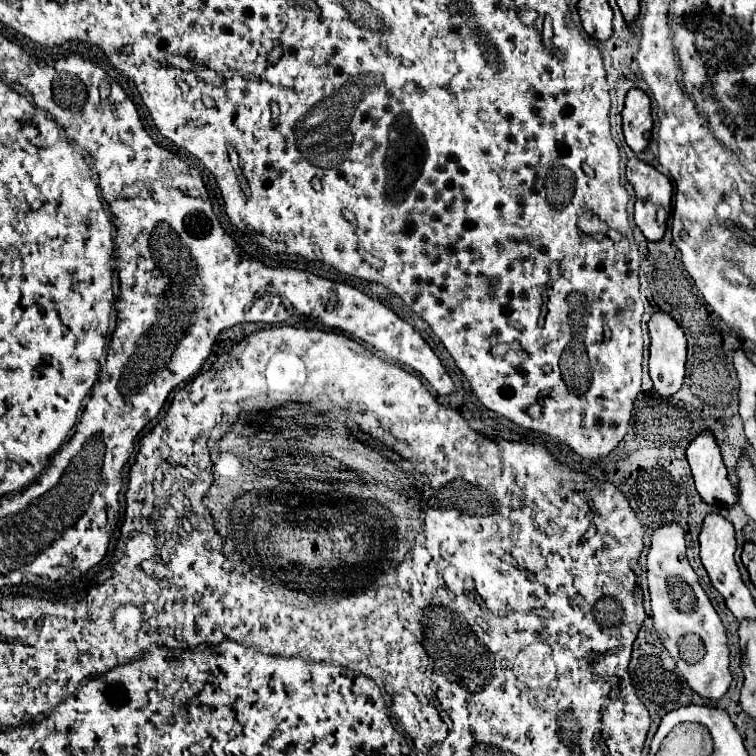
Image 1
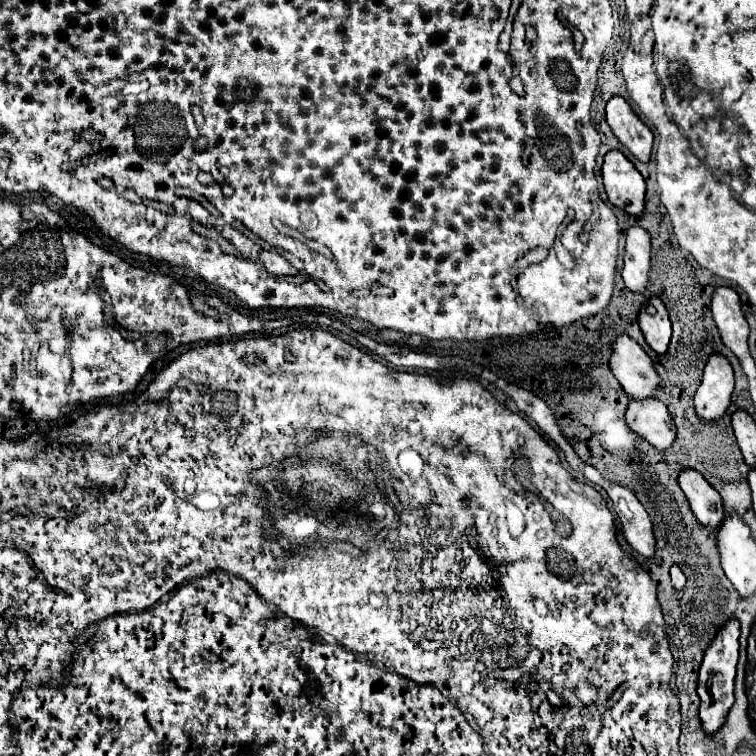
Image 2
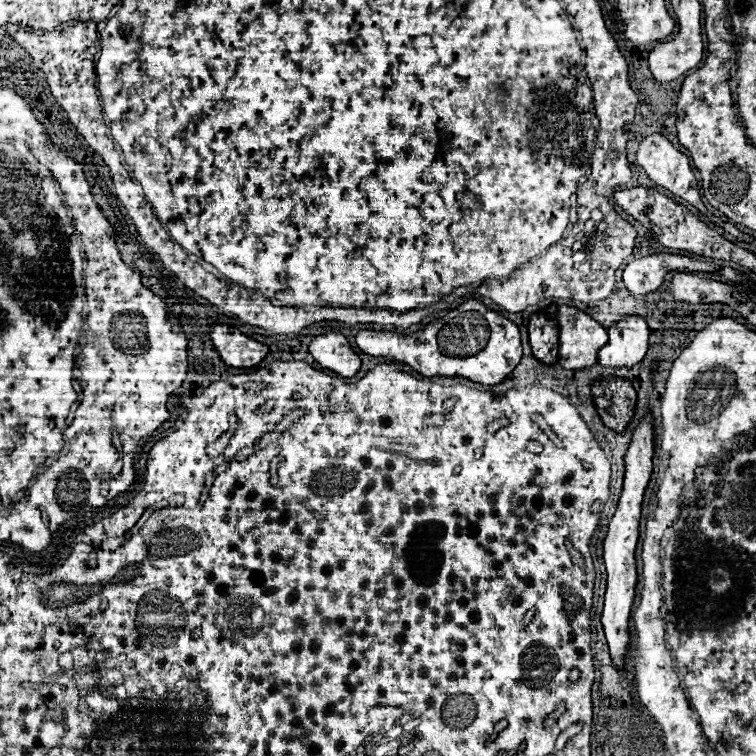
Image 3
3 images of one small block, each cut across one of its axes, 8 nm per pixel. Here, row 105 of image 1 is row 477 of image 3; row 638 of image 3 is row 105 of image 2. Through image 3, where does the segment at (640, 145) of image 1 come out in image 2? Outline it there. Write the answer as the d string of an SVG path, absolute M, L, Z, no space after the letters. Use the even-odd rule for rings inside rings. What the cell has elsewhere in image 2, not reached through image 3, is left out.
M614 96L606 104L606 120L614 136L624 144L634 158L648 162L652 154L652 130L634 114L630 104L622 96Z

